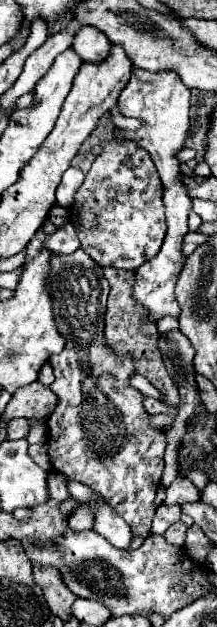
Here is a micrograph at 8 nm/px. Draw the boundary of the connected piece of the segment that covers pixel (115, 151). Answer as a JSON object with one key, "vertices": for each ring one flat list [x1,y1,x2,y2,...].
{"vertices":[[105,141,101,155,95,157,83,185,75,193,75,203,69,207,71,223,77,229,81,249,89,253,93,261,97,261,101,267,111,265,129,271,157,255,167,231,161,189,161,179,157,177,157,169,153,169,153,161,149,153,145,153,145,149,141,149,135,141]]}

